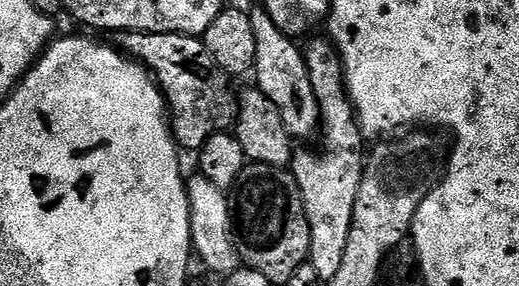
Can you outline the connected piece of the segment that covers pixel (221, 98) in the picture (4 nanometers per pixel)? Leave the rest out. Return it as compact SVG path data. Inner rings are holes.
M119 32L116 36L116 44L125 55L131 60L138 61L147 72L151 73L166 97L168 119L174 137L174 143L179 149L190 151L190 154L197 153L198 149L208 142L218 132L224 132L235 127L238 119L238 102L236 92L230 89L231 77L221 72L208 54L205 39L189 36L188 34L160 34L159 32Z

